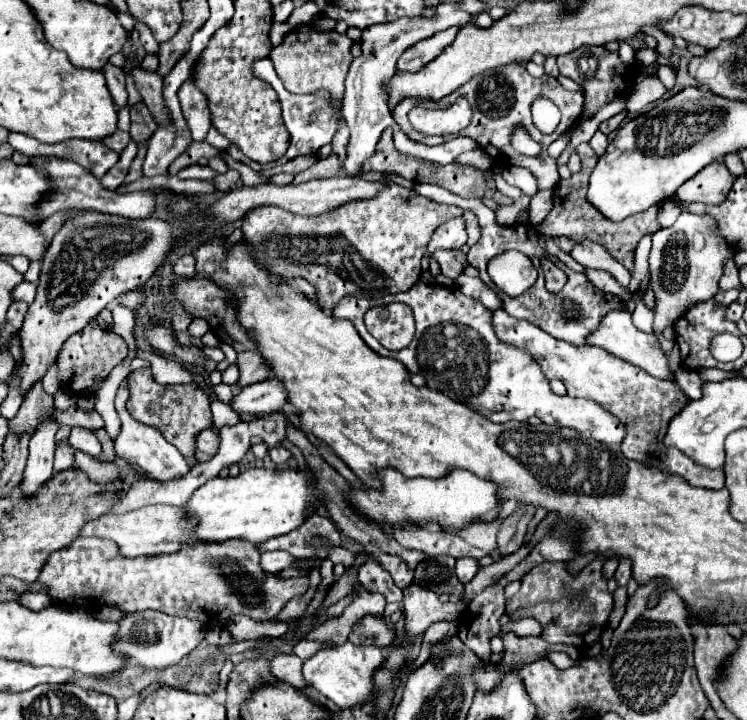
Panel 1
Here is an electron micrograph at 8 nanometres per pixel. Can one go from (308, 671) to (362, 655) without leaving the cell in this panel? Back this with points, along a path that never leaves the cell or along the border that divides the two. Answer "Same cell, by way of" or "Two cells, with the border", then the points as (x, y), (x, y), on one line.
Same cell, by way of (324, 656), (360, 656)

